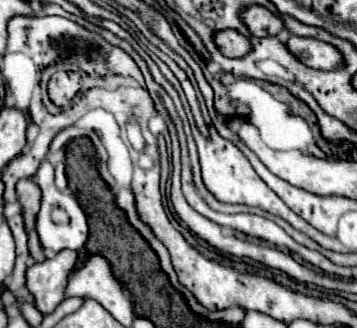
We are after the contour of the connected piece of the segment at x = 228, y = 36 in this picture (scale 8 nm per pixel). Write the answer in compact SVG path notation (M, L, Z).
M237 30L217 32L215 34L215 44L217 44L219 52L227 58L243 58L243 56L249 54L249 50L253 50L253 46L249 46L249 38L245 38Z

